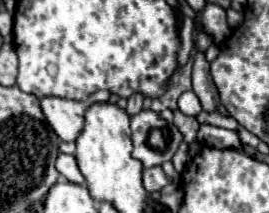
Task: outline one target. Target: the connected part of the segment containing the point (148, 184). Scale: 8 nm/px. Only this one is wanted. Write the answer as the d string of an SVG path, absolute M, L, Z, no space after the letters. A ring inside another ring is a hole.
M161 166L145 168L143 170L143 186L147 192L159 192L167 184L167 176L161 170Z

